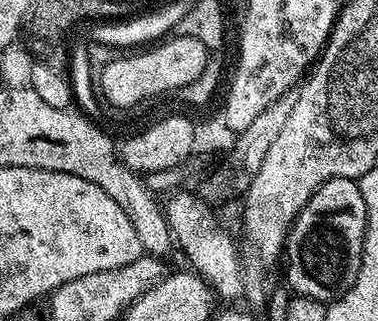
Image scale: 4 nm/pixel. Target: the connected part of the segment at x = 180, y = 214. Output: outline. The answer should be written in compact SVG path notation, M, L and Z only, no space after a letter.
M178 189L164 200L163 210L169 228L179 251L189 258L188 266L196 271L213 289L214 296L221 299L240 300L245 293L245 273L241 255L233 239L217 224L214 208L199 195L192 195L186 189Z

